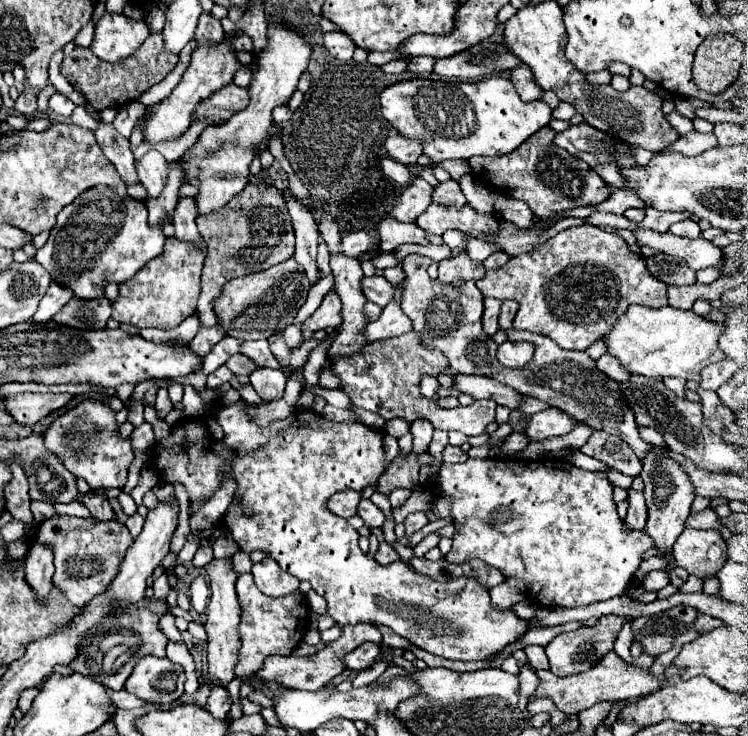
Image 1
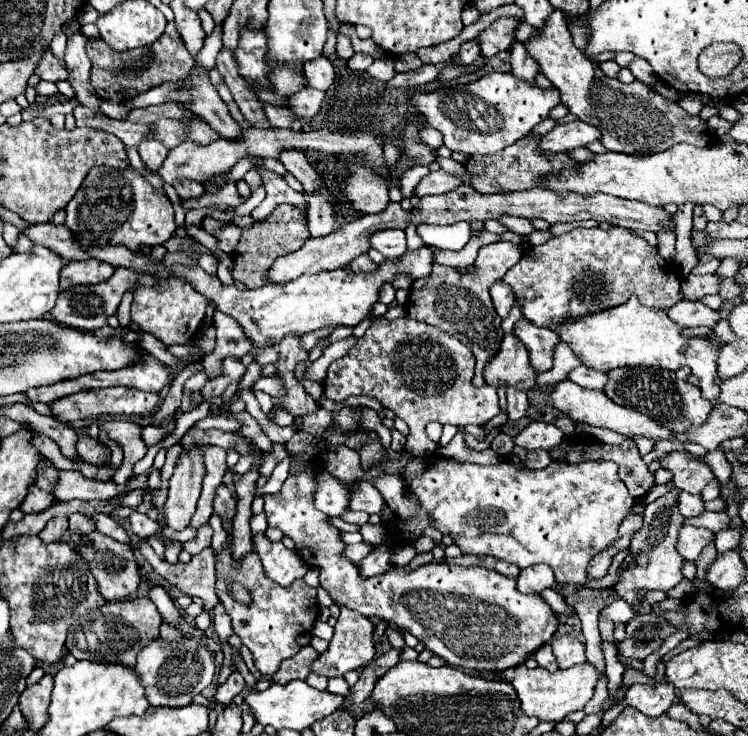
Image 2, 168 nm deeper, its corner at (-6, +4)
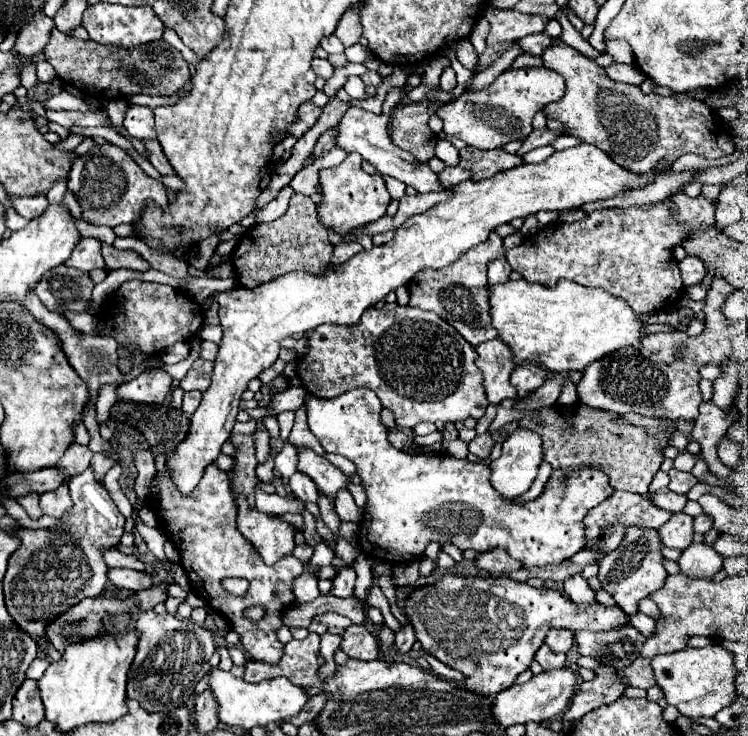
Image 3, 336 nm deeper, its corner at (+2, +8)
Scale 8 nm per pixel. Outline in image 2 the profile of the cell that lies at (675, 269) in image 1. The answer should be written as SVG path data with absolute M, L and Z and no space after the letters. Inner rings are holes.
M701 258L699 264L691 270L691 274L695 274L695 276L707 276L707 274L715 274L717 268L719 268L719 260L717 258Z

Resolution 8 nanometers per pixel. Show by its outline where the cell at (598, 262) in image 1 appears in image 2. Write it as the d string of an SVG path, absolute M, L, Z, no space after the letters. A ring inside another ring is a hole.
M575 228L541 246L531 246L503 276L503 282L513 286L525 318L535 326L607 310L631 294L645 296L645 306L655 310L669 310L683 300L677 264L659 256L655 246L625 228Z

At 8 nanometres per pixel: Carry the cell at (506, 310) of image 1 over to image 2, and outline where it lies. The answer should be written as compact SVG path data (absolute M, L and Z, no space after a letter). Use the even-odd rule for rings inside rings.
M527 320L517 322L515 328L519 328L519 332L515 332L515 334L529 352L531 368L535 372L551 370L553 368L553 352L555 352L555 346L559 344L559 338L555 336L555 332L551 332L549 328L539 328Z

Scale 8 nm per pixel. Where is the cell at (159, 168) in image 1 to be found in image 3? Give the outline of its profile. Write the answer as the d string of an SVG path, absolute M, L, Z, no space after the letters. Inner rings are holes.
M131 106L127 110L125 122L123 122L125 130L129 132L129 136L137 138L137 140L155 140L155 124L153 124L153 110L145 108L145 106Z

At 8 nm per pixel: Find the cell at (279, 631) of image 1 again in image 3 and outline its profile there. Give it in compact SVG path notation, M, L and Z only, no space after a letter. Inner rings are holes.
M215 464L207 466L191 496L181 496L177 492L167 470L163 474L155 474L151 488L151 506L159 518L157 528L177 546L181 554L181 566L189 576L193 592L205 598L205 602L229 622L231 630L239 634L241 646L251 660L277 664L283 656L283 644L277 640L277 630L283 626L285 610L295 604L293 582L303 572L303 562L299 562L295 556L285 556L277 564L265 566L255 548L237 530L237 508L229 490L229 474L219 470ZM221 578L245 578L249 582L245 598L227 594L219 584ZM251 606L261 606L265 616L261 620L245 618L243 612Z

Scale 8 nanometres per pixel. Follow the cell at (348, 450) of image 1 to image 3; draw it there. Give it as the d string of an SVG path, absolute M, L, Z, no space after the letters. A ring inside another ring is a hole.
M445 572L435 584L413 588L405 600L405 614L423 650L469 676L465 688L481 694L509 688L517 674L529 668L551 628L603 632L627 624L621 608L577 606L551 588L533 588L511 578L461 576L453 572Z

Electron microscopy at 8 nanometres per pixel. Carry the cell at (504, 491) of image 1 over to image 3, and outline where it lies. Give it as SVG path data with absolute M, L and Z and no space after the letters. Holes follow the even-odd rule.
M355 388L331 400L315 396L307 398L307 422L311 432L319 438L327 452L341 454L357 466L361 484L367 490L367 508L359 530L359 546L371 558L407 562L423 556L423 550L429 542L451 542L459 550L505 550L525 568L559 564L585 548L585 514L615 492L605 472L583 466L571 470L553 470L541 496L529 502L511 500L511 504L507 504L507 500L503 500L503 496L491 488L491 468L487 464L475 464L467 458L459 460L449 454L409 454L393 448L387 440L387 428L379 418L381 408L383 406L377 394L369 388Z

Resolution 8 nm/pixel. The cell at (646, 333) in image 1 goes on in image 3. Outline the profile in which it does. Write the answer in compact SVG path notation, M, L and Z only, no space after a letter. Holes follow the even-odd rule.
M525 280L519 282L505 282L499 286L489 286L489 304L491 304L491 324L497 328L499 338L513 350L515 362L521 364L523 360L543 360L543 366L549 370L579 370L583 372L587 364L617 352L621 348L635 348L639 350L641 340L645 334L645 322L639 318L637 312L617 296L601 288L585 288L571 280L559 280L555 288L547 288L541 284L529 284Z

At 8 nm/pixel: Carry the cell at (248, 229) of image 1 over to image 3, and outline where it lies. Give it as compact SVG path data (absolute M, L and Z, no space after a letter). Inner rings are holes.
M293 194L289 200L287 212L271 224L253 226L243 238L231 260L237 272L237 280L245 288L255 288L263 282L269 282L285 272L303 270L319 274L331 262L333 244L329 242L329 230L319 222L317 206L311 196Z

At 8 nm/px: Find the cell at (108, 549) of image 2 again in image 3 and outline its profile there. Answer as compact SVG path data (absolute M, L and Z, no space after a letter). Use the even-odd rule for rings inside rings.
M109 568L107 576L109 576L109 582L115 584L117 588L125 588L131 592L139 592L153 586L153 580L149 574L143 574L131 568Z

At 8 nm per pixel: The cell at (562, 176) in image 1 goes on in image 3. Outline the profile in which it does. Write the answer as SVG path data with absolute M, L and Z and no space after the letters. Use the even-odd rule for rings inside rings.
M465 146L463 150L459 150L459 166L471 172L473 182L487 180L497 172L515 168L519 164L523 164L523 158L519 154L509 154L503 148L479 150L479 148Z

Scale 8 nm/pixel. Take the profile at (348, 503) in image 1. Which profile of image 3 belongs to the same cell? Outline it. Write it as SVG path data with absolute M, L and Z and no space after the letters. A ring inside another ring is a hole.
M295 472L291 478L289 478L289 486L293 490L293 494L303 500L303 502L319 502L319 490L315 488L315 482L303 474L303 472Z

